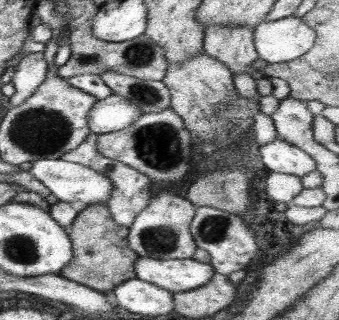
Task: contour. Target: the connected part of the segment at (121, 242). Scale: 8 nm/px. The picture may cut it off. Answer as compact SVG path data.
M105 204L86 205L84 210L77 213L67 231L71 240L73 259L64 265L59 272L60 276L102 293L113 290L117 284L122 284L125 280L137 277L135 262L139 256L128 248L129 228L116 224Z

